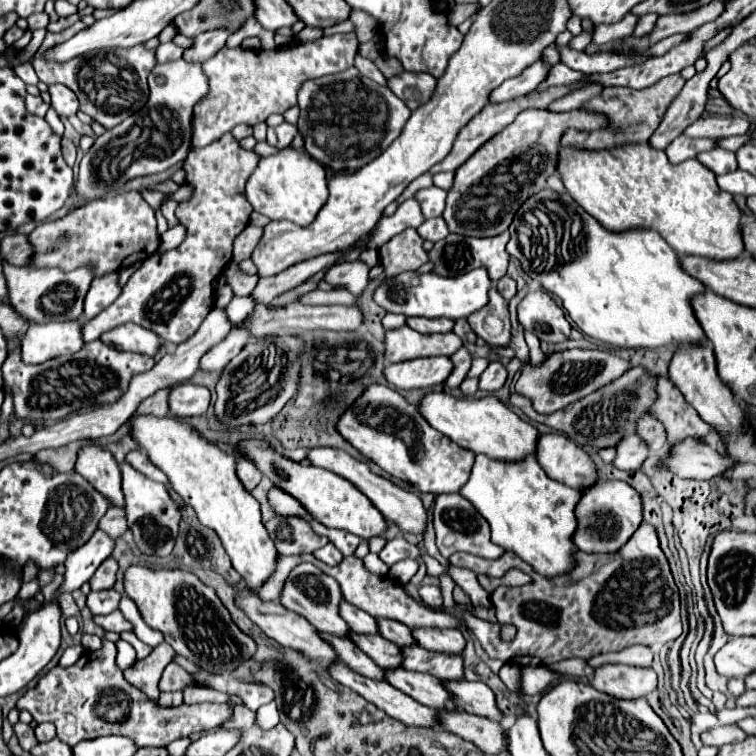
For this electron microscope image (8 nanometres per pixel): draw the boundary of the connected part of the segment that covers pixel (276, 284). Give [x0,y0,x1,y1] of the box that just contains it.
[251,253,339,303]

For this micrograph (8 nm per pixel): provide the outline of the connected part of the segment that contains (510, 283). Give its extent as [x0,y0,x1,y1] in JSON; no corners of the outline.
[497,277,515,301]

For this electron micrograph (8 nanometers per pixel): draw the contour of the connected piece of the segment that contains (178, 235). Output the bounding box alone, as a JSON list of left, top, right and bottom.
[155,225,185,255]

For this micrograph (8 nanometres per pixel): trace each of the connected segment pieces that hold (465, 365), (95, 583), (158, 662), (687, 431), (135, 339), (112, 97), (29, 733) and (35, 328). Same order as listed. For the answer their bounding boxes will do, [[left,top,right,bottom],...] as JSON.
[[445,347,471,389],[89,557,117,591],[123,643,175,703],[649,377,717,449],[99,323,161,357],[33,21,157,129],[13,721,39,751],[21,323,83,365]]

